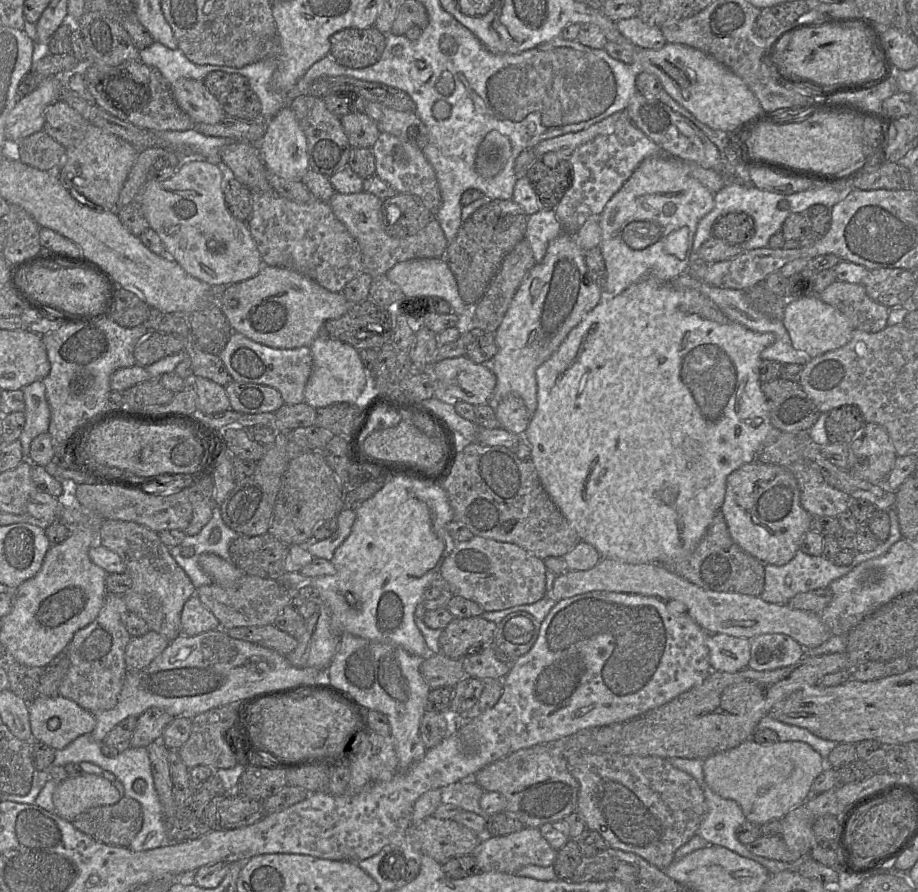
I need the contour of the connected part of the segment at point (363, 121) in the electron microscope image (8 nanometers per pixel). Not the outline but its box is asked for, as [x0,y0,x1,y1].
[340,112,380,148]

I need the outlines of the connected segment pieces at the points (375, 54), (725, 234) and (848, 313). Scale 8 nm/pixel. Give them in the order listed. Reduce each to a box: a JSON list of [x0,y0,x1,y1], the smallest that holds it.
[[330,28,386,69],[712,213,755,245],[818,280,890,332]]

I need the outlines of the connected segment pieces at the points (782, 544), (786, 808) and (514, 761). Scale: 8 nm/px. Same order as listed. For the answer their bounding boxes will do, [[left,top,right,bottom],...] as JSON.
[[720,460,812,566],[703,739,826,825],[471,742,579,827]]

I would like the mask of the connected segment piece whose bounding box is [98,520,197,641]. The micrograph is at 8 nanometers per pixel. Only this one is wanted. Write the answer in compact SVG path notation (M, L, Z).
M104 520L98 542L121 558L132 579L131 589L123 595L128 611L141 617L151 631L169 641L181 635L183 606L195 595L197 588L171 556L170 548L160 540L158 533L134 522Z

